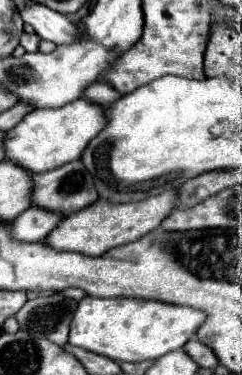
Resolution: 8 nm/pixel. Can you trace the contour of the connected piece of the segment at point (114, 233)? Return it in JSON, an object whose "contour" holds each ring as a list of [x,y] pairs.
{"contour":[[[166,192],[140,202],[118,204],[118,206],[98,200],[86,210],[80,210],[78,214],[70,214],[70,218],[62,218],[62,222],[44,238],[44,244],[48,244],[54,250],[70,250],[88,256],[98,256],[108,252],[110,248],[134,242],[144,234],[156,230],[162,218],[166,218],[166,212],[170,212],[172,208],[174,208],[174,192]]]}

